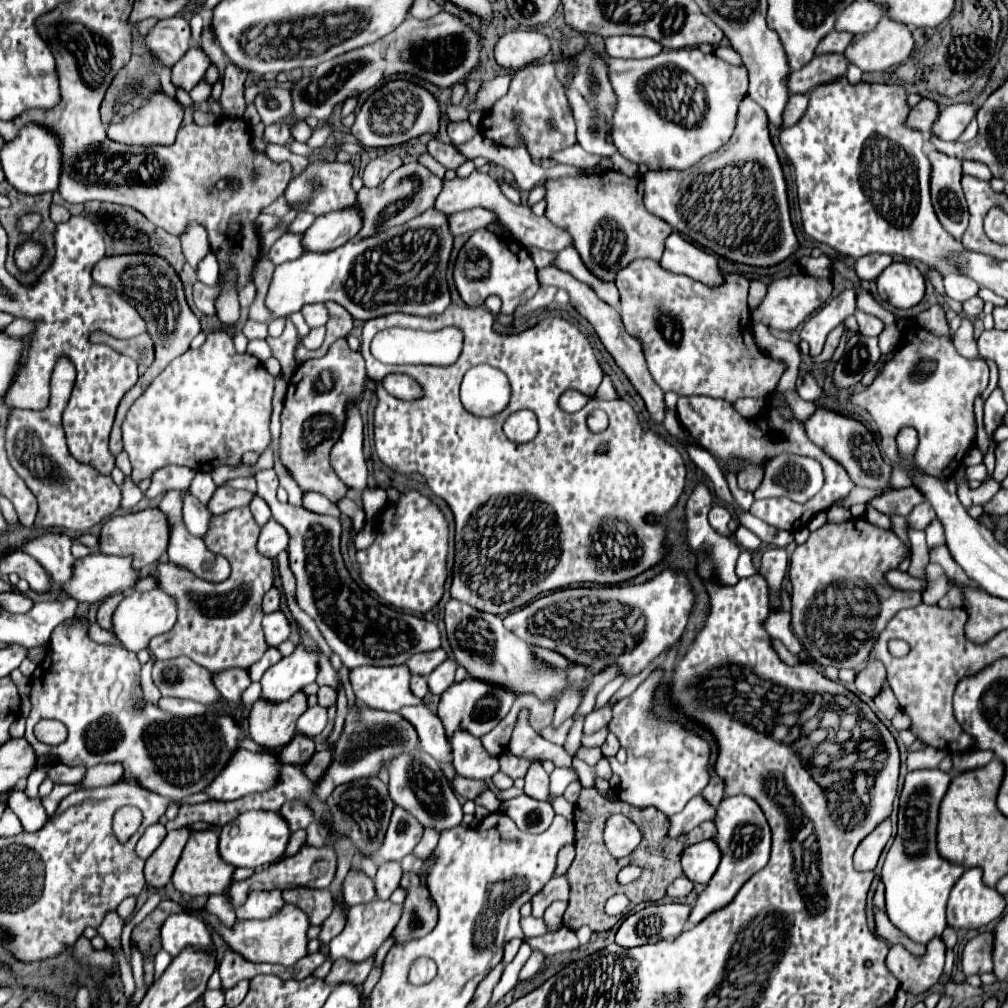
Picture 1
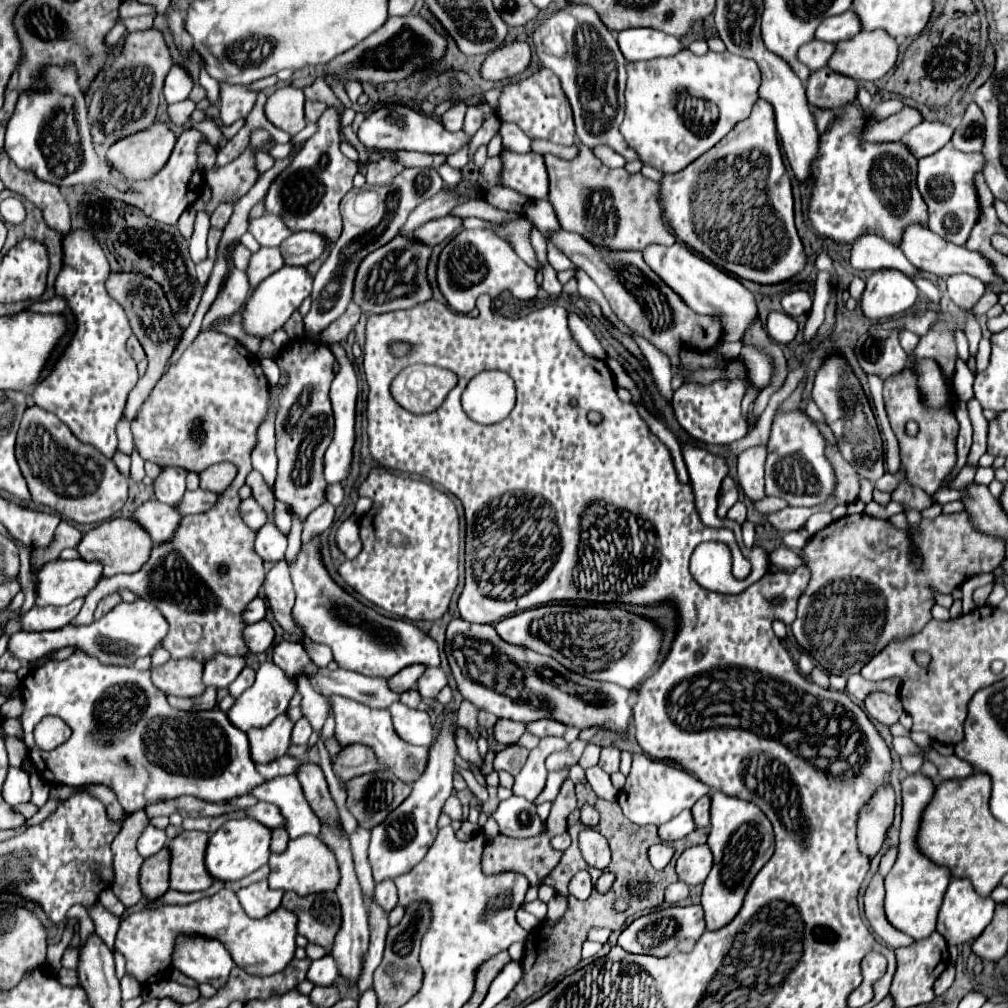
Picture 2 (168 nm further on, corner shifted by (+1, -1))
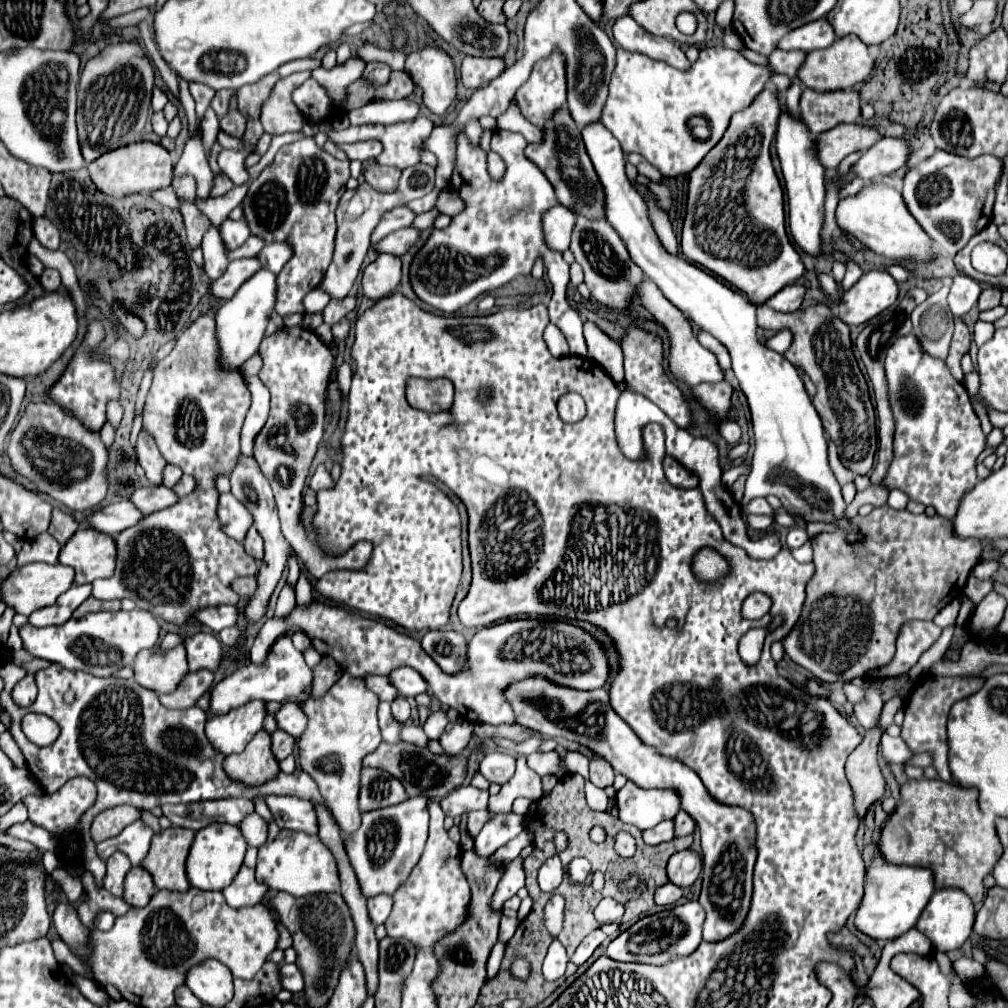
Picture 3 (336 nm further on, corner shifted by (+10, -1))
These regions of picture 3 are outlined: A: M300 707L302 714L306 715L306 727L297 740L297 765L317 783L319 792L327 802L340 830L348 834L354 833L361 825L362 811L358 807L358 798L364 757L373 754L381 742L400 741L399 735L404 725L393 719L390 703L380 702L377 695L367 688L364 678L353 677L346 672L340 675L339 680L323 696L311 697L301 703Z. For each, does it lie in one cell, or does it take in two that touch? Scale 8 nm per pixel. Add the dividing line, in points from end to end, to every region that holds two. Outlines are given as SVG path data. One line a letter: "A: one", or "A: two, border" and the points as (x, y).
A: two, border (380, 702), (377, 706), (377, 724), (383, 741)

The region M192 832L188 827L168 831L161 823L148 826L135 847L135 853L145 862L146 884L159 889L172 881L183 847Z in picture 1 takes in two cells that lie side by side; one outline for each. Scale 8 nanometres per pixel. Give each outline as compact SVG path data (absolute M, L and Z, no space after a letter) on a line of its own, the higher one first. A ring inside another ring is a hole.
M155 823L148 826L143 832L135 847L135 853L143 861L150 858L155 853L161 843L164 842L165 836L168 833L166 827L161 823Z
M188 827L168 831L164 842L160 844L150 858L144 861L146 884L157 890L167 886L168 882L172 881L173 871L191 833Z

